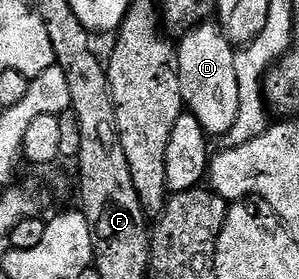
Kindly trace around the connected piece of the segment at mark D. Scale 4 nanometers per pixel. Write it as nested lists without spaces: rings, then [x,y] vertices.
[[[205,22],[192,29],[178,44],[180,81],[185,109],[202,122],[212,138],[223,138],[238,118],[238,74],[234,74],[234,45],[215,23]]]

